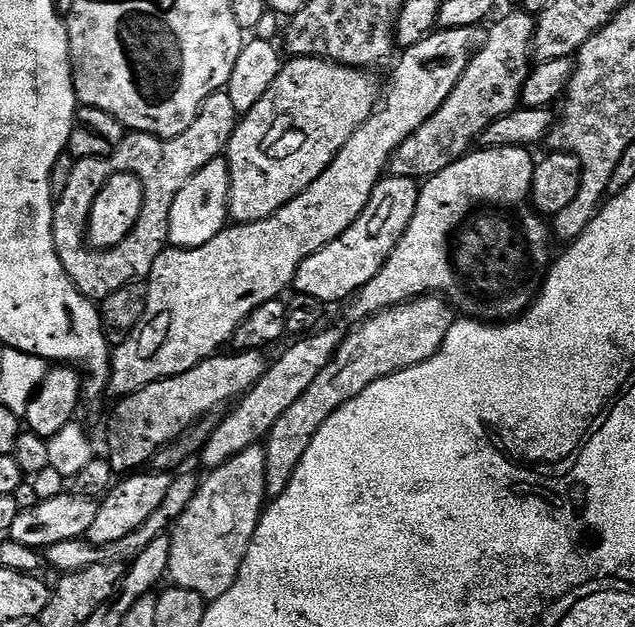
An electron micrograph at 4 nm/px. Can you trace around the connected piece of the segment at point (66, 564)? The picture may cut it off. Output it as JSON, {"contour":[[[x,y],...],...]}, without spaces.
{"contour":[[[183,472],[180,476],[177,476],[177,474],[172,475],[169,494],[165,494],[165,498],[161,501],[161,506],[157,506],[157,510],[153,510],[153,514],[149,514],[149,518],[145,518],[145,522],[140,528],[133,530],[133,534],[125,534],[125,538],[121,538],[112,544],[101,544],[98,546],[92,544],[86,538],[57,542],[55,545],[49,545],[45,550],[46,563],[48,565],[51,563],[56,568],[56,573],[64,574],[85,570],[91,564],[136,560],[158,536],[164,535],[168,529],[176,524],[181,518],[181,514],[185,514],[185,506],[189,506],[189,502],[193,502],[193,494],[197,494],[199,481],[200,477],[198,475],[194,476],[191,472]]]}

